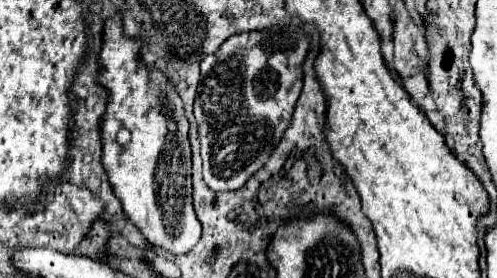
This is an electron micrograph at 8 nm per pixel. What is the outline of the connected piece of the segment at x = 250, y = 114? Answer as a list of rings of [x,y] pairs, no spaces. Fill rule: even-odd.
[[[301,25],[239,33],[227,39],[215,55],[201,61],[201,81],[195,97],[203,179],[213,191],[233,191],[259,171],[283,139],[303,87],[301,63],[309,37]]]

